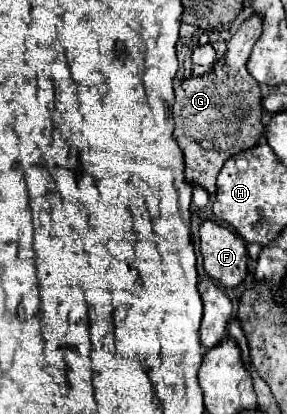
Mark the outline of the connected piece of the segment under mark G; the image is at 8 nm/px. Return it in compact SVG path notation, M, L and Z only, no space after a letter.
M247 18L227 44L225 56L213 64L209 74L187 78L175 88L173 138L185 156L185 180L191 186L205 188L209 196L215 196L215 178L223 162L239 150L253 148L263 136L259 84L247 70L247 58L259 36L261 18Z

